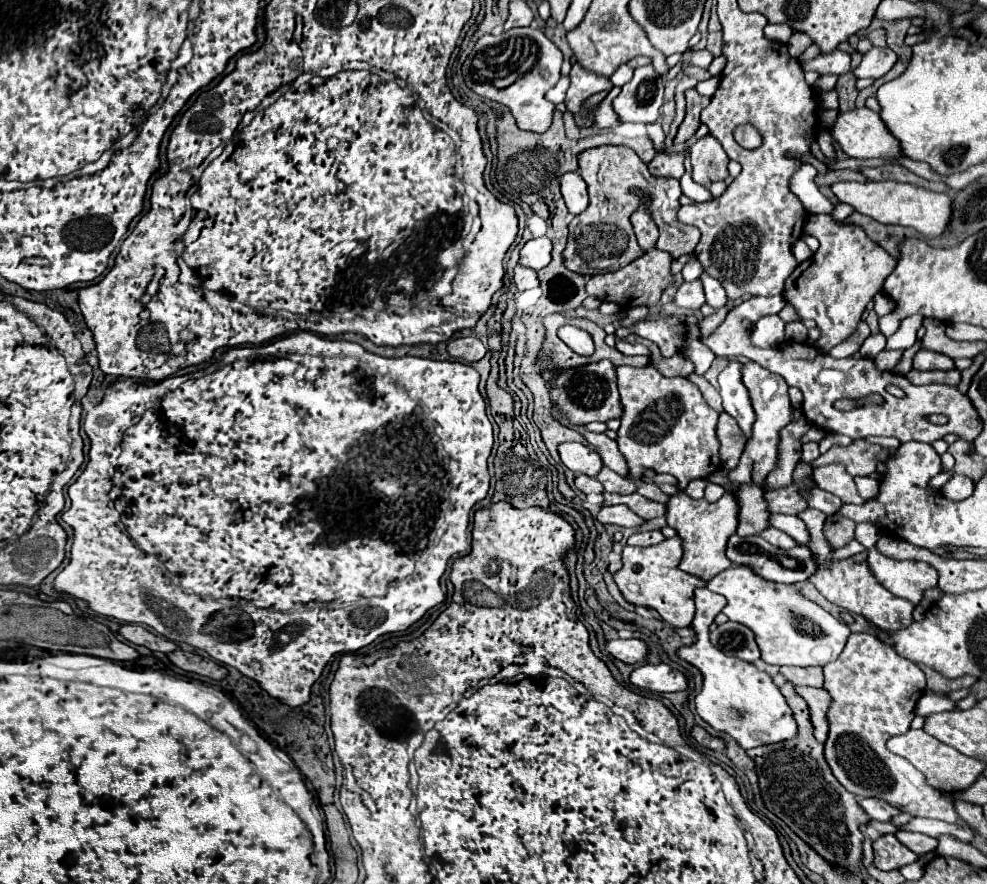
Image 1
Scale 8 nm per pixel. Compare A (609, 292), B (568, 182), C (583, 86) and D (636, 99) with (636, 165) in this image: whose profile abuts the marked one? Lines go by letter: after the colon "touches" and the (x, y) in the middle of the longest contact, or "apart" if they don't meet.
A: touches (637, 242)
B: touches (587, 194)
C: apart
D: apart

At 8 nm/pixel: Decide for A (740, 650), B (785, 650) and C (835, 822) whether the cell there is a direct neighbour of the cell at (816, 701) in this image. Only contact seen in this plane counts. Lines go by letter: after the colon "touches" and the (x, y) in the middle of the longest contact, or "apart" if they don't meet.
A: apart
B: apart
C: touches (809, 715)

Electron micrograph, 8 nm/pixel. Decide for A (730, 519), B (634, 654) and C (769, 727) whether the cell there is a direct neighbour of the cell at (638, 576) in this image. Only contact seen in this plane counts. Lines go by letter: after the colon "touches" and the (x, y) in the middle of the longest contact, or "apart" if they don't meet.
A: touches (682, 558)
B: apart
C: touches (694, 602)

